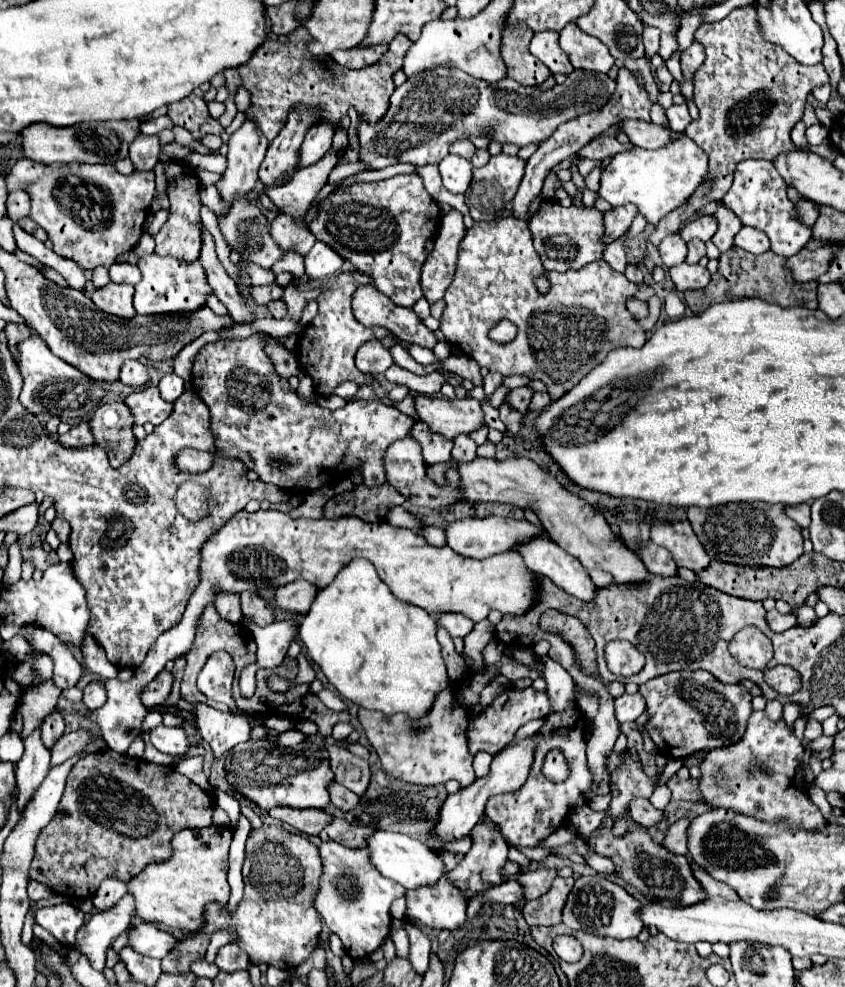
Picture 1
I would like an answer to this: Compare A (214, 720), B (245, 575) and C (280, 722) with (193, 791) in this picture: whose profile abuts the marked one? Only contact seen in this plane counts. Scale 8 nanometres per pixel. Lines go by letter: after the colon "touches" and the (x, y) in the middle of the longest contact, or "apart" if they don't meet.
A: apart
B: touches (115, 751)
C: apart

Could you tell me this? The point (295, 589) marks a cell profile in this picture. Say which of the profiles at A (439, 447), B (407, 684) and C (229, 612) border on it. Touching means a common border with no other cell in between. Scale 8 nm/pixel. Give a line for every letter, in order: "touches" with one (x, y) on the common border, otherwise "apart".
A: apart
B: touches (310, 603)
C: apart

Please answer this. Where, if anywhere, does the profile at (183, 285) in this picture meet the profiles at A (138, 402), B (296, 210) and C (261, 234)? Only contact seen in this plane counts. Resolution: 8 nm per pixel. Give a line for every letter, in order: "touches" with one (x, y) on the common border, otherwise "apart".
A: apart
B: apart
C: apart

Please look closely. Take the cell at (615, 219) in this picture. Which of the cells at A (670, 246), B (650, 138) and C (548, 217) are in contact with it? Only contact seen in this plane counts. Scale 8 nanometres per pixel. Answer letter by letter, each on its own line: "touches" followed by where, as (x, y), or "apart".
A: apart
B: apart
C: touches (603, 230)

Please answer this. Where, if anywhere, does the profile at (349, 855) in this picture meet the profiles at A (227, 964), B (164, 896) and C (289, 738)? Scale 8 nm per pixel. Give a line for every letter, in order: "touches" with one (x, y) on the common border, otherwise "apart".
A: apart
B: apart
C: apart

